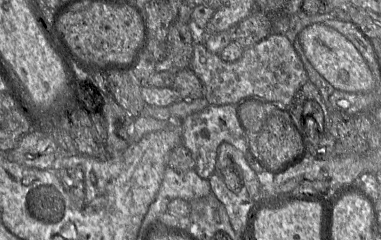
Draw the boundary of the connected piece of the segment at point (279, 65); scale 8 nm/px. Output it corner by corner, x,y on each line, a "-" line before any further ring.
274,32
245,48
240,59
234,62
225,62
219,55
208,51
202,37
198,35
189,68
201,81
205,100
209,105
217,106
238,105
246,97
289,105
299,88
309,81
303,63
289,39

